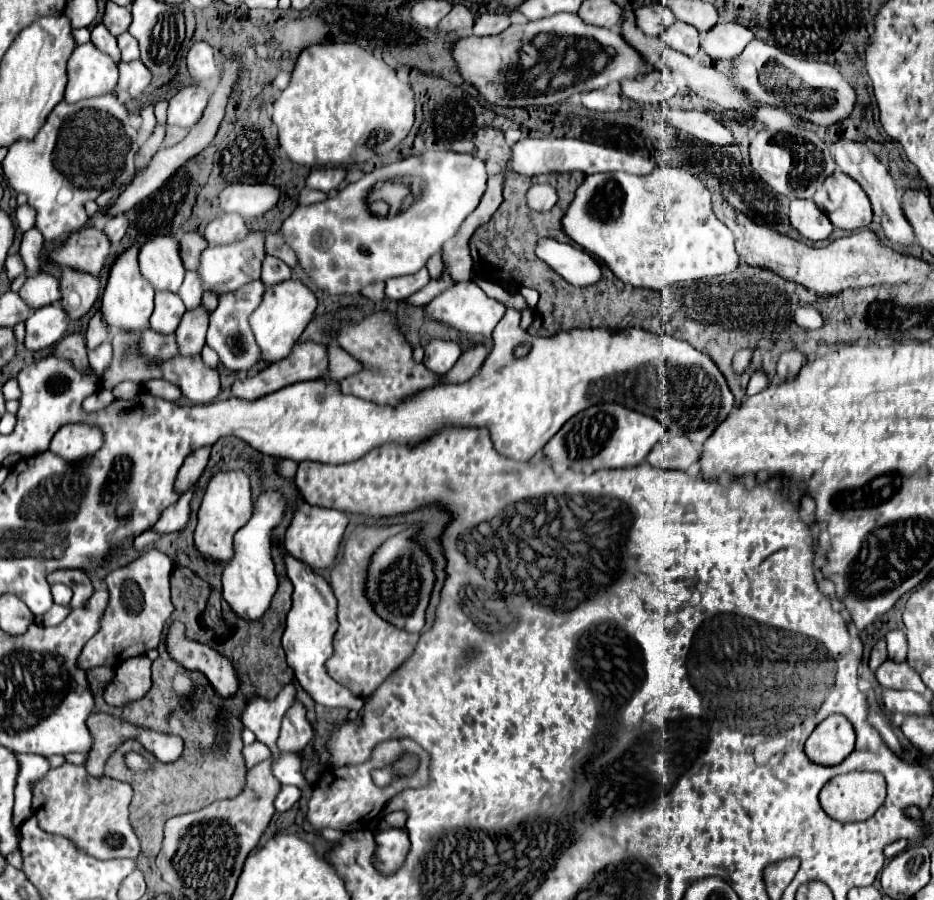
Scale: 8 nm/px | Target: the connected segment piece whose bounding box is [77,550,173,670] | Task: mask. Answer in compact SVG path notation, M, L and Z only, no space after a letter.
M149 550L135 562L113 570L107 576L109 604L99 618L99 632L83 646L77 658L77 666L83 670L95 666L119 666L127 658L141 656L159 646L165 622L173 612L173 604L169 600L171 570L173 564L167 554Z

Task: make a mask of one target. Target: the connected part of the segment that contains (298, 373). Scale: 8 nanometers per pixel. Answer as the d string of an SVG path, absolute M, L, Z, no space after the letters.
M305 342L305 344L295 344L289 358L283 358L279 362L273 362L269 368L261 370L255 376L247 376L247 378L237 378L231 386L231 394L235 398L241 400L257 400L265 394L277 392L289 384L301 382L301 380L317 380L317 378L327 378L327 350L323 344L313 344L313 342Z

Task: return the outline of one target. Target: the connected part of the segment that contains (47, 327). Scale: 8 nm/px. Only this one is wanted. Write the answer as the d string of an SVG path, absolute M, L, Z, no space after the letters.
M49 304L35 310L25 320L25 348L45 350L57 344L67 330L67 314L59 304Z

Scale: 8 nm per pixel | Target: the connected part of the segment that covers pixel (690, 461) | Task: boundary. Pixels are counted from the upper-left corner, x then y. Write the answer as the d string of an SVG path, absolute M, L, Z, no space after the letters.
M671 438L669 442L659 442L647 460L655 468L663 470L687 470L699 460L699 452L687 438Z

